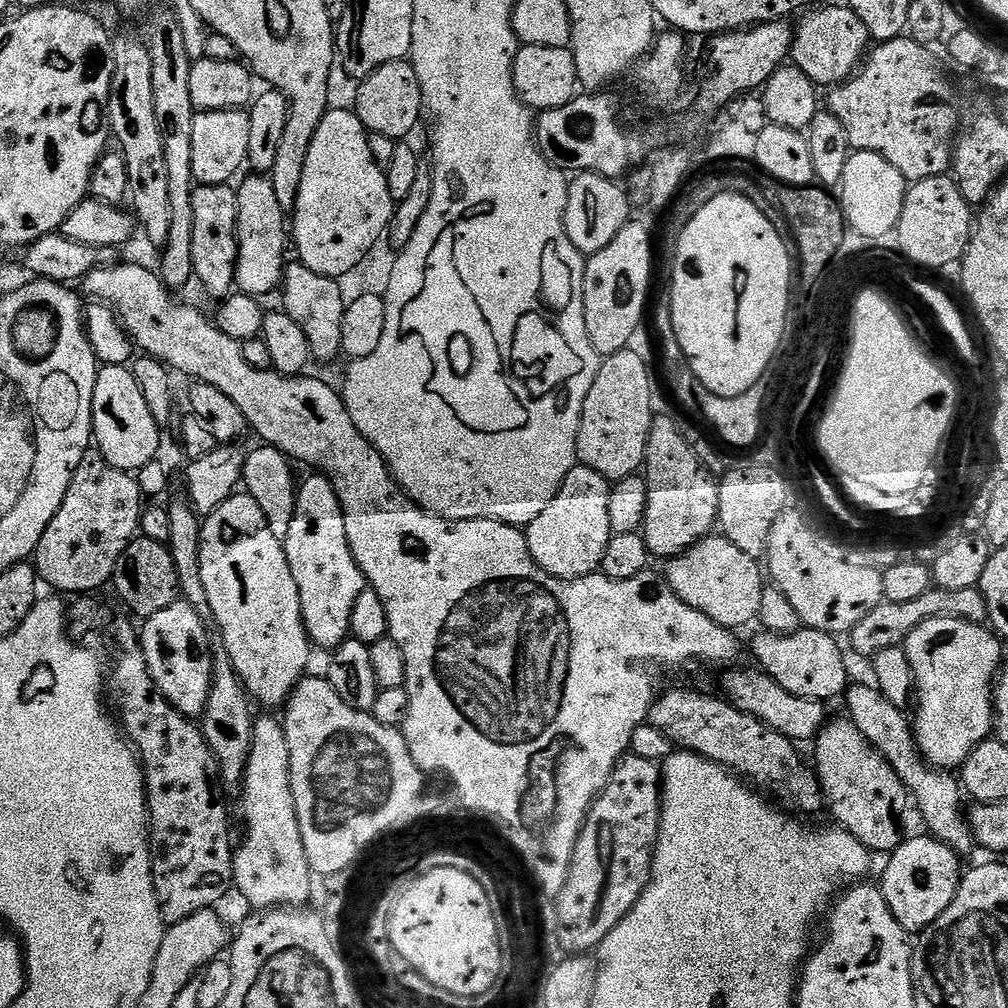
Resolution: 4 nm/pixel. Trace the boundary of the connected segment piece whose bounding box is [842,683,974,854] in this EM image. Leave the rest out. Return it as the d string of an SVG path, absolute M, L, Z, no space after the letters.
M853 683L842 697L842 703L848 707L847 719L862 730L862 734L870 741L870 746L890 762L894 774L904 783L908 789L911 799L920 807L920 816L924 819L924 824L929 833L937 840L942 841L946 846L950 846L958 854L965 854L974 848L974 837L972 828L968 825L968 818L965 809L960 809L960 796L962 797L962 785L951 771L933 768L916 746L916 733L913 725L904 715L905 709L894 706L886 694L882 694L880 689L868 684Z

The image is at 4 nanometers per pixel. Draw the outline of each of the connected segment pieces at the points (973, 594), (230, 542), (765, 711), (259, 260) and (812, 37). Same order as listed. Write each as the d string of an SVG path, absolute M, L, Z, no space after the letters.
M933 587L926 594L922 594L922 598L914 598L910 602L879 604L877 608L870 610L870 614L866 614L866 618L862 618L862 622L858 622L858 626L852 628L850 633L852 648L858 655L865 658L874 657L882 650L899 648L919 624L935 616L956 616L960 620L984 624L988 618L986 598L981 594L979 587L953 592Z
M234 494L203 521L200 529L200 557L202 586L206 586L208 605L210 610L214 610L215 627L224 640L230 662L239 674L245 692L257 705L265 704L268 707L265 709L283 709L296 685L309 671L308 659L314 653L314 645L308 639L308 631L302 618L298 582L294 582L294 574L290 574L290 562L284 553L284 542L270 534L266 526L266 514L262 514L262 509L258 507L258 502L254 502L254 498L246 494Z
M755 667L748 668L745 672L732 672L736 670L728 670L724 676L724 692L728 703L733 704L739 712L750 714L754 718L758 718L758 722L762 722L766 726L770 726L774 730L778 730L778 734L782 734L787 740L793 742L801 742L800 740L815 741L816 735L822 731L826 721L829 719L830 713L827 712L825 701L811 700L810 698L798 698L798 694L790 694L786 690L782 690L782 686L778 686L778 682L774 682L774 678L770 678L765 672L757 670Z
M252 174L249 177L249 180L241 179L236 188L238 198L236 240L240 245L235 287L245 296L264 298L267 292L272 292L275 288L277 291L281 287L286 267L284 243L289 243L290 232L286 227L286 214L277 196L274 195L271 179L264 174Z
M836 4L829 8L816 6L805 11L799 20L800 25L795 25L792 34L791 63L818 86L839 86L852 79L870 48L867 28L854 10Z

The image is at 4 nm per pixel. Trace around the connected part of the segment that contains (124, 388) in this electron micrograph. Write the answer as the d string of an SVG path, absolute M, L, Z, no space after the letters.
M110 364L101 367L96 373L94 382L94 402L92 403L92 434L98 451L104 455L106 462L123 472L137 473L142 466L157 459L156 451L160 448L161 425L154 422L154 414L150 414L150 406L146 406L146 398L142 398L142 390L134 378L131 367L122 364Z

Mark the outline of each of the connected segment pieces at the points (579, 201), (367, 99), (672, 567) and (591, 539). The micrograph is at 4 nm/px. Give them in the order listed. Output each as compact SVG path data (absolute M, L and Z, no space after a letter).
M581 172L571 177L564 225L570 242L574 242L581 256L587 258L598 254L598 250L603 250L606 246L610 246L610 242L614 242L618 230L628 225L633 215L632 208L628 205L630 196L625 189L624 193L620 186L617 181L601 176L599 172Z
M407 59L386 62L386 66L378 66L374 74L359 81L356 92L354 111L371 134L386 134L386 138L397 142L408 138L420 120L420 112L425 111L422 90L418 82L418 74L414 74L411 63Z
M724 535L704 537L681 556L671 557L667 564L666 579L674 594L678 594L686 606L706 614L706 618L718 626L737 630L759 617L766 587L765 573L757 560L750 558L750 554L742 554L742 550L738 550L738 546Z
M577 463L566 474L558 494L526 525L530 554L534 562L546 574L559 580L577 580L600 572L600 563L606 554L606 546L612 537L610 530L610 481L602 474Z

